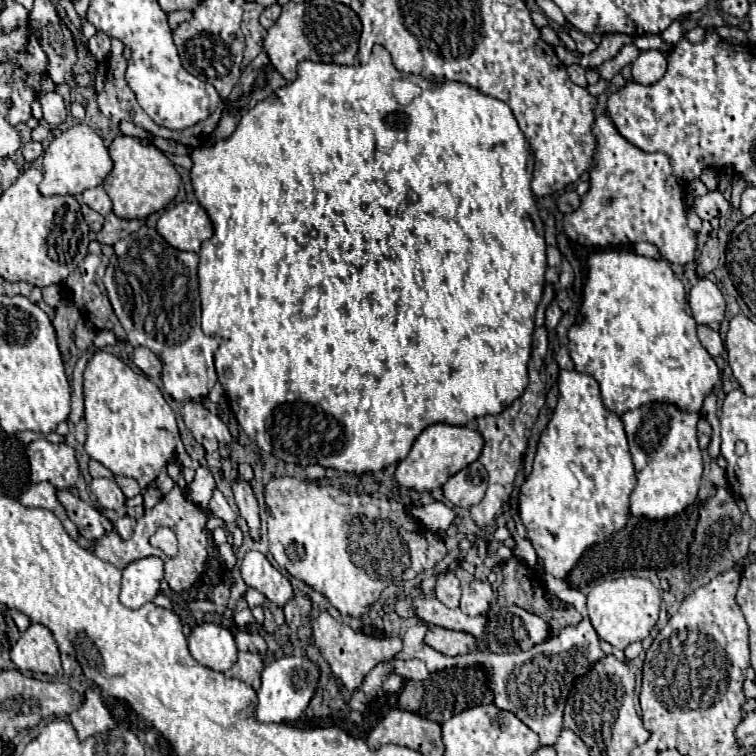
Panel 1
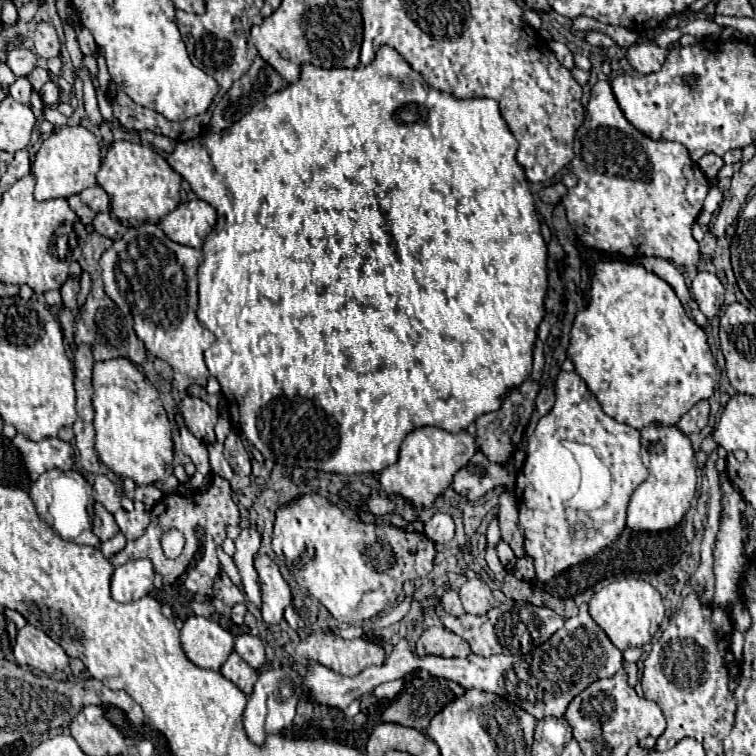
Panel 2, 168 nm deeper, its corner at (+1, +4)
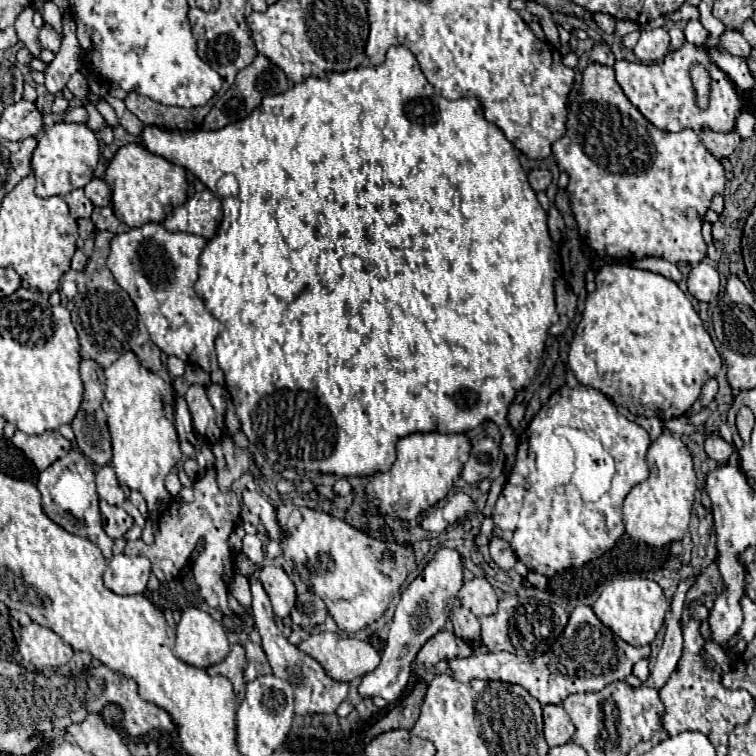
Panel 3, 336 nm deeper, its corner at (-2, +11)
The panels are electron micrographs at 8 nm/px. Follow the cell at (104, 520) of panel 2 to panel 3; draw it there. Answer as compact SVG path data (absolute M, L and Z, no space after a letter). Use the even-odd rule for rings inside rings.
M100 501L100 513L102 513L104 531L106 531L108 537L112 537L112 539L122 537L122 535L134 525L134 519L132 519L122 507L108 505L106 501Z

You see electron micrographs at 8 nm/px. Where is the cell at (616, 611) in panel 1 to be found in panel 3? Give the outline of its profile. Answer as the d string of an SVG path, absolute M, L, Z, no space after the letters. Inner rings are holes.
M614 577L612 583L606 585L592 609L596 617L606 627L610 627L620 639L634 647L644 647L650 645L658 635L668 607L670 605L664 599L662 587L656 581L650 581L646 577Z

